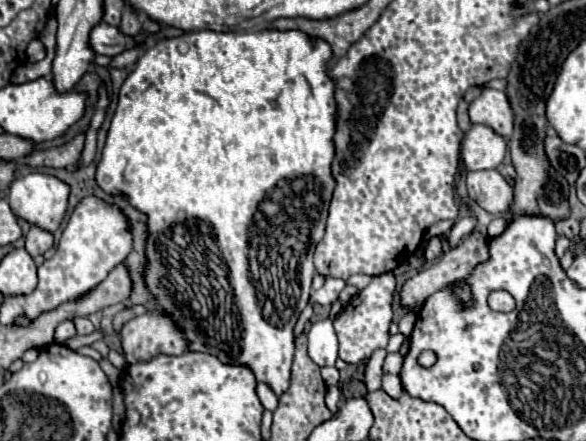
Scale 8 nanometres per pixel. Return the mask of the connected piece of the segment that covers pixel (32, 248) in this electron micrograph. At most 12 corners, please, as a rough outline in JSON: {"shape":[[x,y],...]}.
{"shape":[[30,226],[24,248],[32,258],[42,256],[54,244],[50,232]]}

